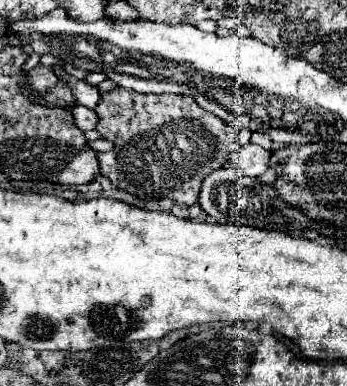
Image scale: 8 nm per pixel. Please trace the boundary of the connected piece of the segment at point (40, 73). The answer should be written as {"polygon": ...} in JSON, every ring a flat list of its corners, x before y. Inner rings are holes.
{"polygon":[[42,64,32,68,28,72,28,76,30,76,30,86,34,90,48,90,58,82,58,76,54,74,54,70,48,66,42,66]]}

